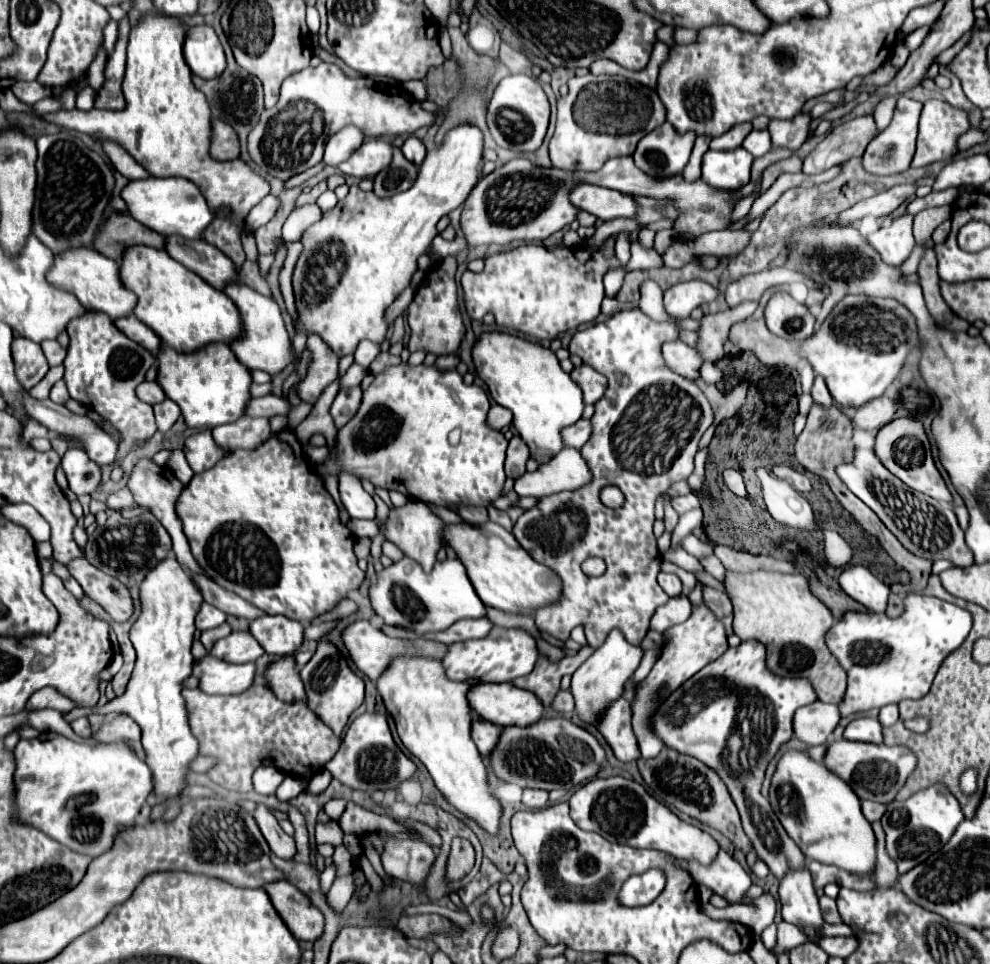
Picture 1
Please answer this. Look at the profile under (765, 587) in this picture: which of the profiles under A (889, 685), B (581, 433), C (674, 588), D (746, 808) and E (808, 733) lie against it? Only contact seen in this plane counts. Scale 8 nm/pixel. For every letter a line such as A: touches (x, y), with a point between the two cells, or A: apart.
A: touches (838, 661)
B: apart
C: apart
D: touches (778, 674)
E: touches (828, 702)

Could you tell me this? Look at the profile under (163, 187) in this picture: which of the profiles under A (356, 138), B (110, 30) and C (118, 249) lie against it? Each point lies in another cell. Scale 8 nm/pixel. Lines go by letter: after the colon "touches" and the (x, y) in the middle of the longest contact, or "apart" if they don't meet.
A: apart
B: apart
C: touches (147, 226)

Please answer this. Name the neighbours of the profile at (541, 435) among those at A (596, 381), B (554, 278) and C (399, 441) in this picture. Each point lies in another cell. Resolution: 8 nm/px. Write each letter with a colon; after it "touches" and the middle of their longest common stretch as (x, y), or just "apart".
A: touches (579, 386)
B: touches (519, 334)
C: touches (488, 394)

